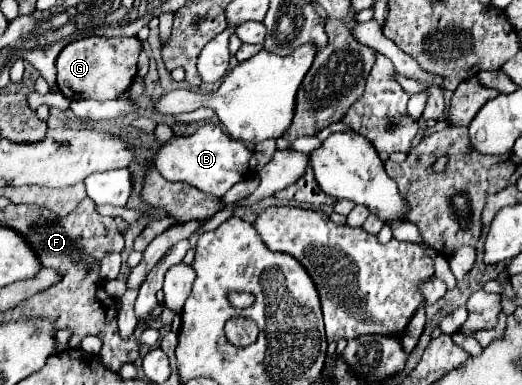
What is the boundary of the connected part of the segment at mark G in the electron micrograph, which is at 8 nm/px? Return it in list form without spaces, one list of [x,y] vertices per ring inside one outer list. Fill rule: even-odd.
[[[85,37],[57,57],[57,87],[67,99],[119,99],[137,75],[141,41],[137,37]]]

